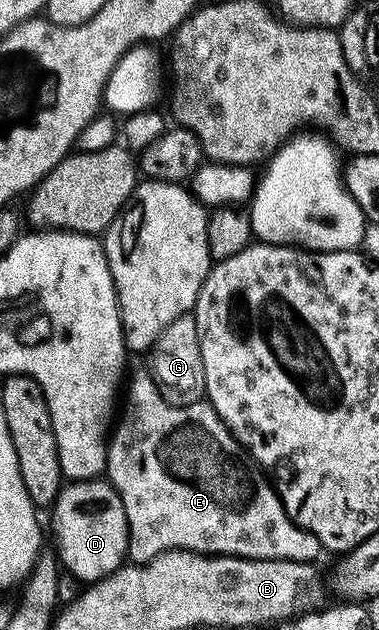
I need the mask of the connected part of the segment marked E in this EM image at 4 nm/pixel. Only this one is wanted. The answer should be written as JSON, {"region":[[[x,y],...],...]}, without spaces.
{"region":[[[142,370],[130,382],[129,389],[127,388],[128,384],[123,392],[125,409],[122,412],[120,409],[119,419],[116,421],[107,441],[104,475],[119,494],[119,498],[123,502],[123,510],[127,514],[127,522],[129,523],[129,550],[127,556],[132,563],[148,564],[159,554],[170,552],[176,548],[187,550],[188,552],[199,552],[206,556],[243,556],[246,560],[294,560],[304,564],[316,561],[316,556],[322,555],[323,549],[321,543],[315,538],[315,534],[306,532],[304,528],[299,527],[290,518],[280,496],[277,494],[276,487],[271,483],[270,477],[250,459],[246,453],[245,446],[235,439],[229,427],[221,421],[219,414],[215,414],[215,410],[208,402],[198,402],[187,406],[169,404],[163,398],[161,391],[157,389],[157,384],[153,381],[152,375],[145,370]]]}

